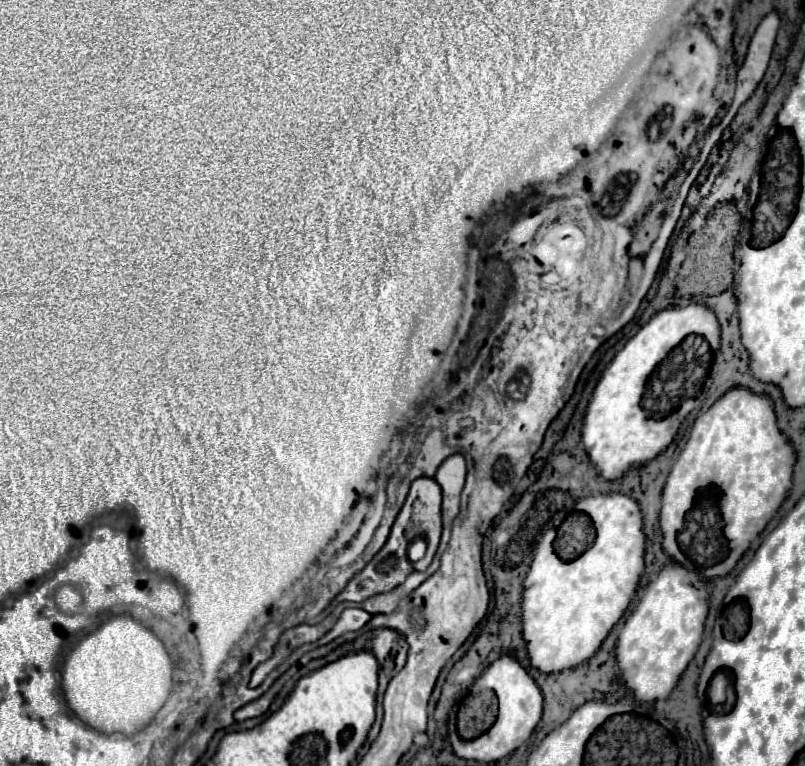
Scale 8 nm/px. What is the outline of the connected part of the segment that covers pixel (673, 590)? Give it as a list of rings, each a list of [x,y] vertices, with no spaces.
[[[667,564],[627,618],[617,644],[615,672],[639,702],[665,700],[695,656],[707,618],[707,584],[679,564]]]

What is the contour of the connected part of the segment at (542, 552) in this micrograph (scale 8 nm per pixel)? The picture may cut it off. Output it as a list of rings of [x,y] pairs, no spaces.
[[[625,494],[587,497],[587,515],[597,528],[597,538],[577,560],[561,562],[553,552],[557,528],[543,532],[535,548],[535,558],[523,582],[521,622],[529,662],[543,674],[563,672],[587,662],[621,620],[635,594],[643,572],[645,536],[641,512],[635,500]]]

